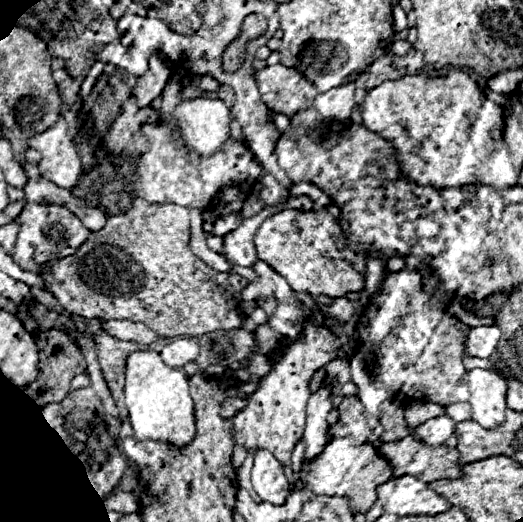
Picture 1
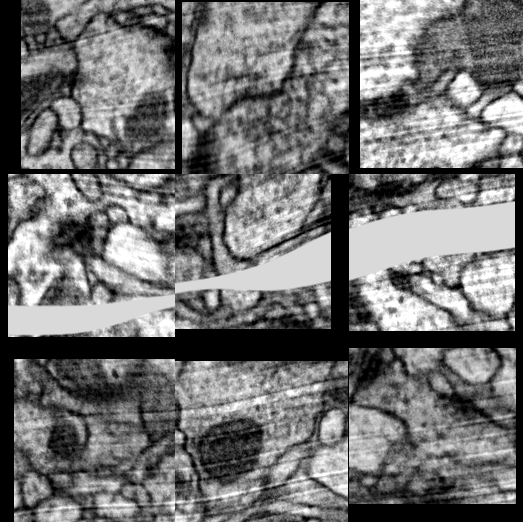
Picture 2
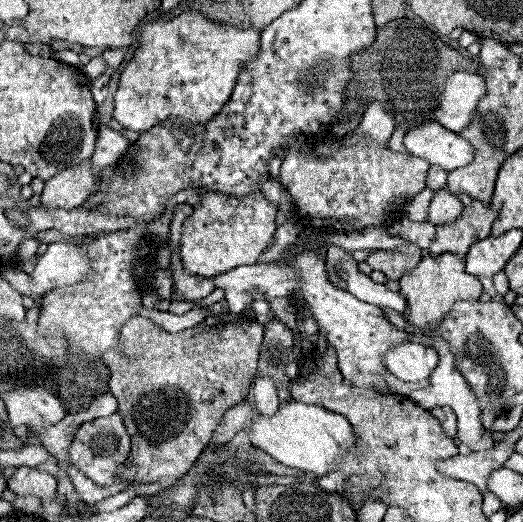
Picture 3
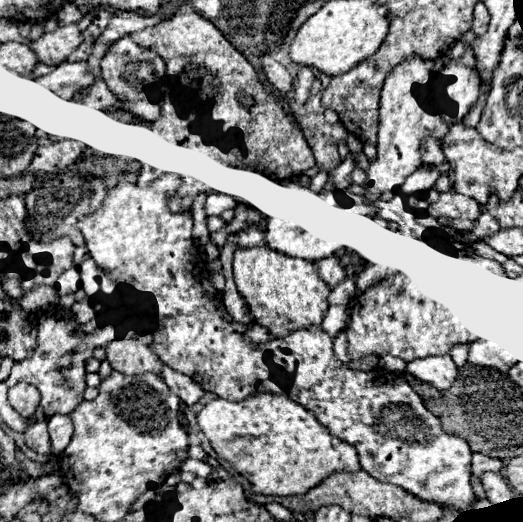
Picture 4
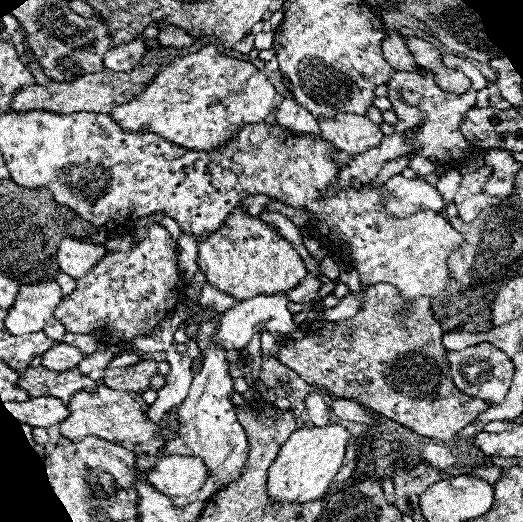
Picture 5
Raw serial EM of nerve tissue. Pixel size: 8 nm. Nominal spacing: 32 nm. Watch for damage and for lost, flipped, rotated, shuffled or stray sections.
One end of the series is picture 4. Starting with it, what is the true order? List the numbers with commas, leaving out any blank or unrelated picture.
4, 5, 3, 1, 2

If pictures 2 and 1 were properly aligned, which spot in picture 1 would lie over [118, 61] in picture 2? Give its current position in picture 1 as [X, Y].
[353, 0]

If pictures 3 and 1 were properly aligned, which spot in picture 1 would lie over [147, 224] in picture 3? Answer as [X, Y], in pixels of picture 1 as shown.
[274, 179]

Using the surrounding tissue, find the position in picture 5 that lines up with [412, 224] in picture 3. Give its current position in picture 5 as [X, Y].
[97, 353]

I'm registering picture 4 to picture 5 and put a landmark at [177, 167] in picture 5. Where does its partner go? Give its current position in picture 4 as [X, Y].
[316, 396]

